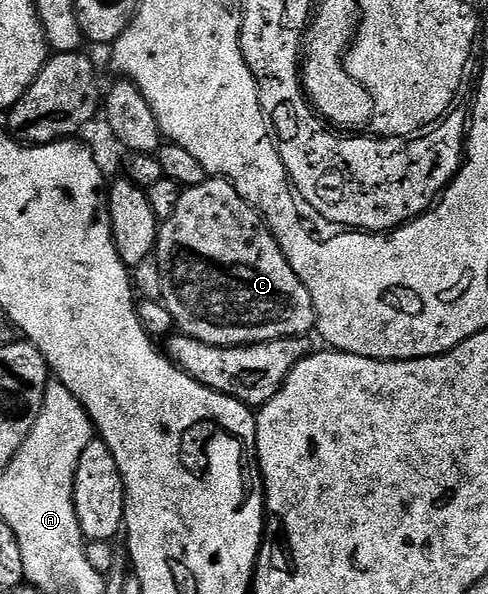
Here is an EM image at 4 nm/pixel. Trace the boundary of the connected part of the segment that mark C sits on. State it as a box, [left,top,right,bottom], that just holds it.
[154,177,317,347]

